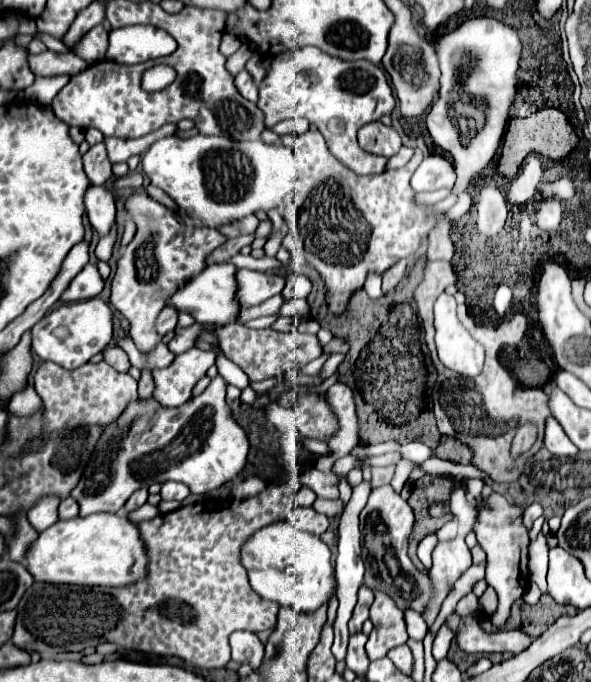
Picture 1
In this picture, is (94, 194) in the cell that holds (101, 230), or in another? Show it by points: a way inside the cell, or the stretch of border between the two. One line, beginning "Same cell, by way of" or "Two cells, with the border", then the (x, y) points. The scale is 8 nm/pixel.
Same cell, by way of (98, 221)

